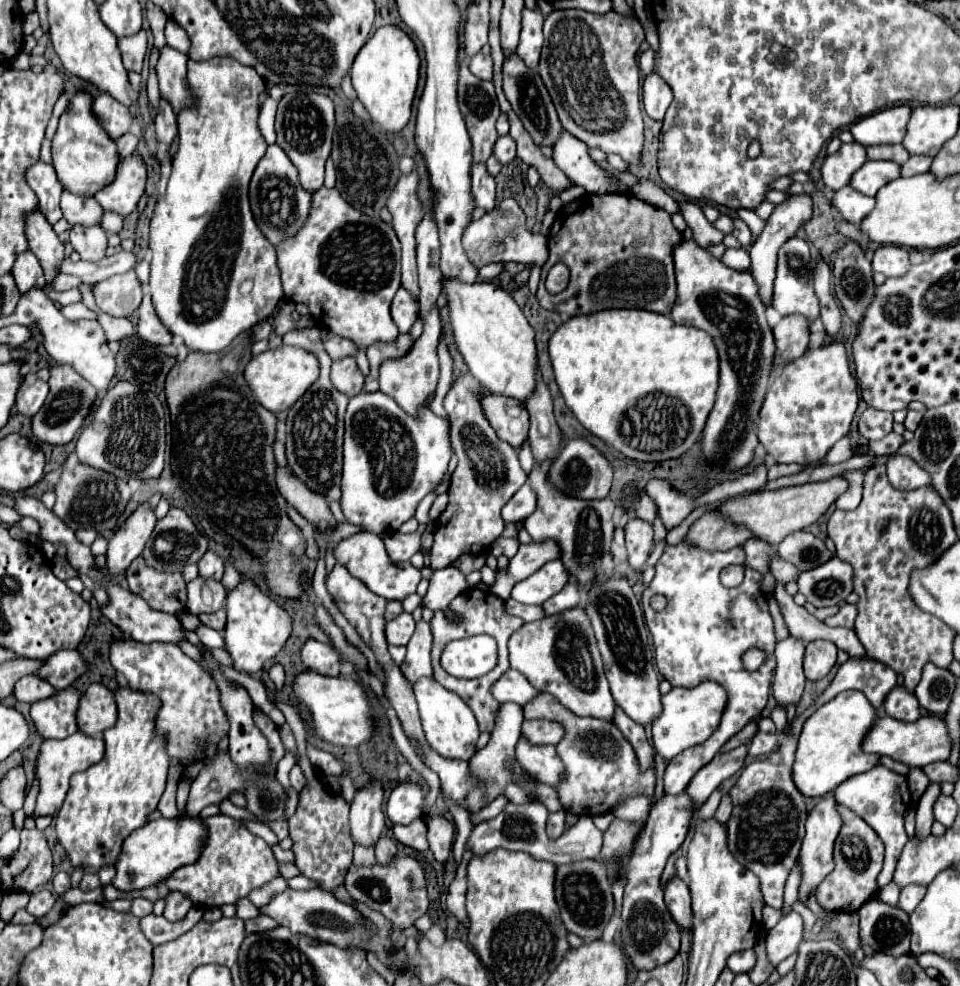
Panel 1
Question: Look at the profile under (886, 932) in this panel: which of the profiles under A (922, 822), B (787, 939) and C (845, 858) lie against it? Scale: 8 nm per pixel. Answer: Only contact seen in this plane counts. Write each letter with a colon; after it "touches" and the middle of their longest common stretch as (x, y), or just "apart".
A: apart
B: apart
C: touches (865, 902)

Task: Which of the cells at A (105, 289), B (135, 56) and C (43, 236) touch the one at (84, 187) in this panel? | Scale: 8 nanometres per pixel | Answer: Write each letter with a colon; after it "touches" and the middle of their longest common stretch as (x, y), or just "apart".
A: apart
B: apart
C: apart

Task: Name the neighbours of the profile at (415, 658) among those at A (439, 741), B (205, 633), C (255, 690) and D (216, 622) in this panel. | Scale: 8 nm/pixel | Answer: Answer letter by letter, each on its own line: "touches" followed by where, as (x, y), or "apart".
A: touches (422, 678)
B: apart
C: apart
D: apart

